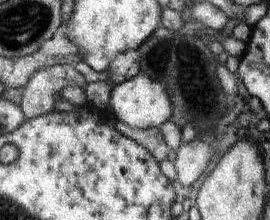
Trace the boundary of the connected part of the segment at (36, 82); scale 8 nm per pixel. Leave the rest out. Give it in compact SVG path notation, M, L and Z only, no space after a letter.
M65 63L55 64L37 72L25 86L20 102L20 109L26 119L32 119L47 111L53 111L55 94L69 85L79 85L85 90L88 83L85 77L78 73L74 66Z

